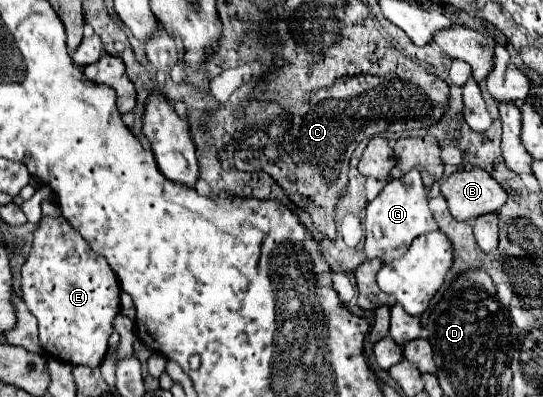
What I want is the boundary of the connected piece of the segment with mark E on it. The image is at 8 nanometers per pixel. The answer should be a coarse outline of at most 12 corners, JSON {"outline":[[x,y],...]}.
{"outline":[[42,215],[22,299],[48,357],[98,367],[120,285],[64,217]]}

